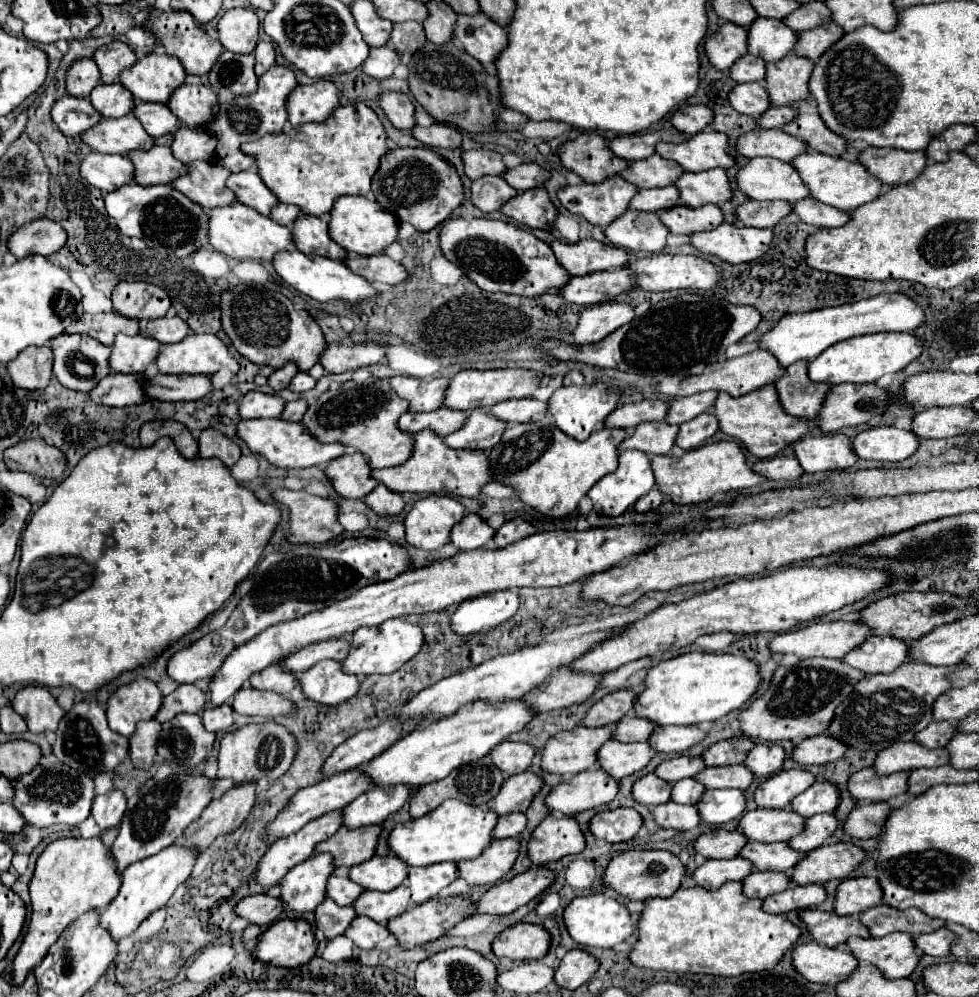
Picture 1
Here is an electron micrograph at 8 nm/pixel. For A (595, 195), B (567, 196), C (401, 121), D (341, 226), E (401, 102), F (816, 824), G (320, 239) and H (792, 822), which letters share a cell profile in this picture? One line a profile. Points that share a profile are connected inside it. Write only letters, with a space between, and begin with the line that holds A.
A B
C E
D
F
G
H

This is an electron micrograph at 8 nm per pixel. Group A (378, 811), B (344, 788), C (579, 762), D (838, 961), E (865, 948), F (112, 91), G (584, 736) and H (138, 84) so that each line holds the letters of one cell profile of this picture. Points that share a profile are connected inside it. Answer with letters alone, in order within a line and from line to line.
A
B
C G
D
E
F
H

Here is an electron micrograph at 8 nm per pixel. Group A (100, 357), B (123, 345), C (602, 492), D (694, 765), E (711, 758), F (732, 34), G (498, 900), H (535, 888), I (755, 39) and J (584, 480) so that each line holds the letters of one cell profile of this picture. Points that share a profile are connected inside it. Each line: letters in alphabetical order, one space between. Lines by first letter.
A
B
C
D
E
F
G H
I
J

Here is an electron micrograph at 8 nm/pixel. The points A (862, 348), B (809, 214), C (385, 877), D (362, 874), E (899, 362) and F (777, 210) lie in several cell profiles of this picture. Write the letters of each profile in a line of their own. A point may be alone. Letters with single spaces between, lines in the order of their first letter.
A E
B
C D
F

